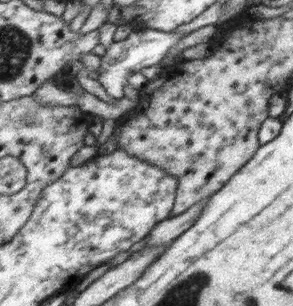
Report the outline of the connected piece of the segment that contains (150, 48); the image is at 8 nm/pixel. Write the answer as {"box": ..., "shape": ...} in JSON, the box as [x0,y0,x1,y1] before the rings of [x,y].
{"box":[98,29,187,99],"shape":[[[143,29],[132,31],[127,38],[113,42],[105,53],[100,57],[98,67],[99,85],[102,91],[113,99],[123,97],[123,87],[127,85],[127,77],[132,73],[139,72],[143,67],[151,67],[157,64],[175,44],[177,44],[187,34],[177,34],[175,31],[163,32],[158,30]]]}

